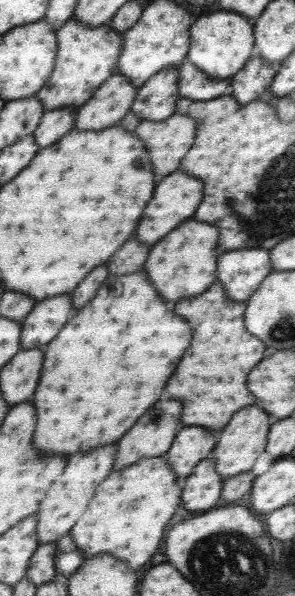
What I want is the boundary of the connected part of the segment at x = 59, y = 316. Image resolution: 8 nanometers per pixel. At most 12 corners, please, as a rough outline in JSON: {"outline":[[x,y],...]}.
{"outline":[[47,296],[21,322],[23,350],[43,348],[74,312],[71,296]]}

